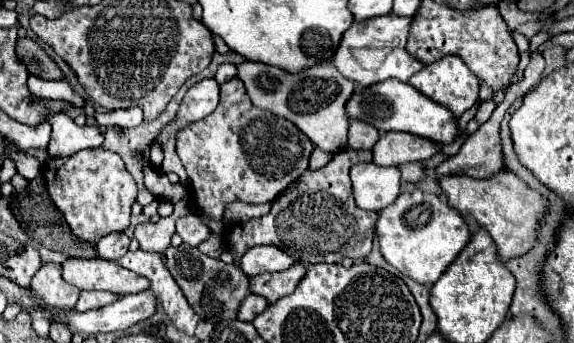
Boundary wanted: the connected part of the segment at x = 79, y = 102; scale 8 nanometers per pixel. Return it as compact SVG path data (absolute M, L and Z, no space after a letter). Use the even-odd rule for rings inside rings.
M31 74L28 78L27 85L29 90L36 96L53 100L67 100L79 108L84 108L85 102L83 98L75 93L65 81L43 80Z

